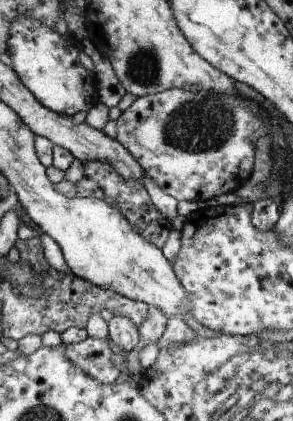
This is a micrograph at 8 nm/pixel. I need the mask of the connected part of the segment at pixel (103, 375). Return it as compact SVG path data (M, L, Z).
M88 337L84 342L70 344L67 348L67 358L83 368L88 375L100 383L113 384L126 376L125 370L120 370L112 362L112 348L107 340Z

